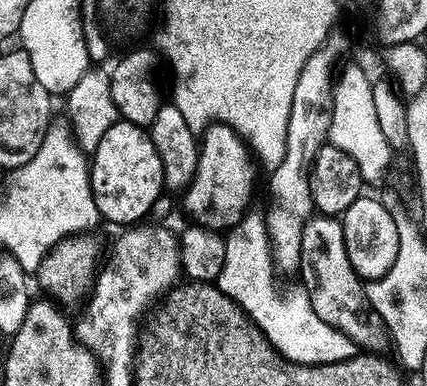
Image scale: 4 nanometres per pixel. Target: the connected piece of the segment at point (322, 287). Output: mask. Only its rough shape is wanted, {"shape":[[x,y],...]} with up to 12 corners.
{"shape":[[311,217],[301,286],[316,317],[362,349],[388,332],[344,245],[341,222]]}

